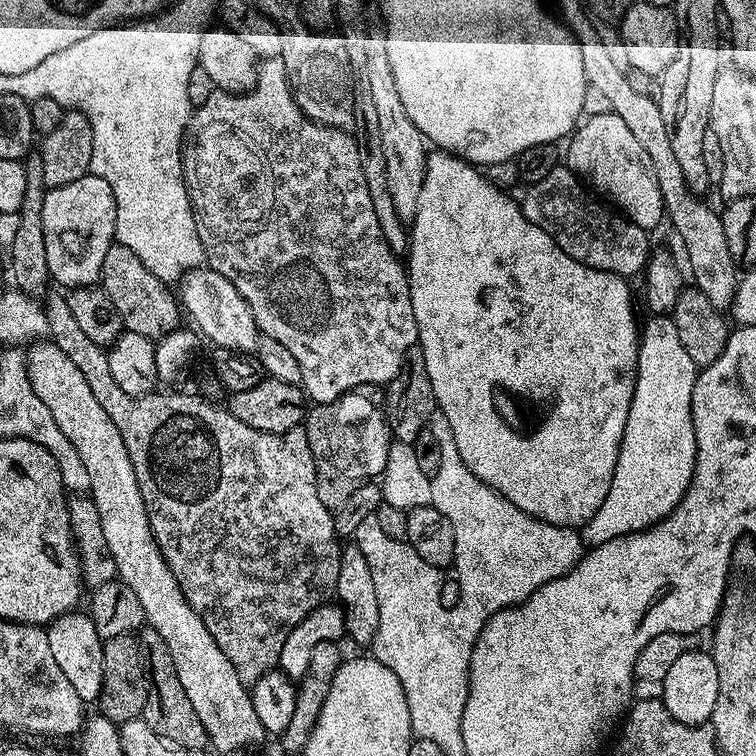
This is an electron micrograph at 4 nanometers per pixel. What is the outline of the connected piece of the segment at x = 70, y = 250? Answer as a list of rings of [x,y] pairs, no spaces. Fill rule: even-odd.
[[[89,174],[69,185],[47,189],[42,202],[42,234],[46,234],[49,277],[57,280],[61,289],[95,285],[116,234],[116,203],[110,182]]]

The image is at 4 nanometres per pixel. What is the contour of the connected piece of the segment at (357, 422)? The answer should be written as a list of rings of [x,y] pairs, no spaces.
[[[360,390],[347,392],[339,400],[329,404],[312,404],[307,409],[302,421],[302,427],[306,438],[310,442],[310,454],[314,458],[314,470],[316,471],[316,485],[318,486],[318,499],[322,501],[322,506],[330,509],[337,509],[346,502],[354,490],[358,490],[369,479],[372,472],[372,460],[368,456],[383,458],[388,453],[388,444],[384,443],[389,439],[388,422],[384,418],[383,411],[379,407],[372,405],[372,400]]]

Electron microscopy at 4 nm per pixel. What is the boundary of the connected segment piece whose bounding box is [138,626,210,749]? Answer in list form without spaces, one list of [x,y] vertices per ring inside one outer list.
[[[143,627],[139,633],[140,643],[144,645],[144,650],[148,658],[148,675],[151,687],[154,689],[154,700],[160,703],[160,708],[149,706],[145,708],[143,720],[154,729],[162,738],[170,738],[183,748],[203,748],[209,747],[210,741],[206,734],[206,726],[202,726],[202,721],[194,711],[194,706],[190,706],[190,698],[186,698],[186,690],[182,690],[182,682],[178,682],[178,674],[174,670],[174,658],[170,658],[170,650],[166,642],[150,627]]]

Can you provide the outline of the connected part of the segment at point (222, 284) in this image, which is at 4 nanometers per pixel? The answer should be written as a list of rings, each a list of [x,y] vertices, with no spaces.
[[[201,266],[185,273],[178,287],[178,300],[187,319],[189,316],[193,320],[192,324],[205,341],[213,340],[217,349],[233,354],[252,354],[257,351],[262,333],[256,326],[250,306],[225,276],[218,274],[211,266]]]

